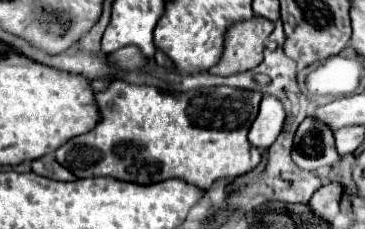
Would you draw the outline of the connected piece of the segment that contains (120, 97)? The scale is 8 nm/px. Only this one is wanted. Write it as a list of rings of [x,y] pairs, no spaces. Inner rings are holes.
[[[114,79],[110,87],[96,95],[102,121],[88,133],[70,139],[56,151],[56,161],[70,169],[76,177],[116,177],[134,183],[158,183],[170,177],[188,179],[198,187],[210,189],[218,179],[234,179],[252,171],[260,159],[262,149],[248,141],[250,125],[254,123],[262,93],[258,89],[238,89],[230,85],[200,87],[182,93],[168,93],[154,85],[136,85],[124,79]]]

